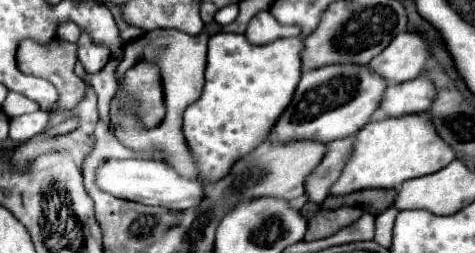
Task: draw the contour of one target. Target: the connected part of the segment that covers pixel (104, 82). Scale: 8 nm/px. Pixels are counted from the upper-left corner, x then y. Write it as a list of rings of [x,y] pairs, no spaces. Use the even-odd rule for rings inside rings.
[[[118,50],[118,52],[110,58],[110,62],[104,66],[104,70],[100,70],[100,72],[96,72],[96,74],[87,74],[80,61],[77,61],[74,69],[76,75],[84,81],[90,82],[92,88],[94,88],[94,92],[98,94],[98,116],[100,116],[100,120],[102,120],[106,126],[108,126],[108,122],[110,122],[110,114],[108,114],[110,104],[108,104],[108,100],[110,100],[110,96],[114,94],[114,70],[116,70],[120,58],[122,58],[122,50]]]

